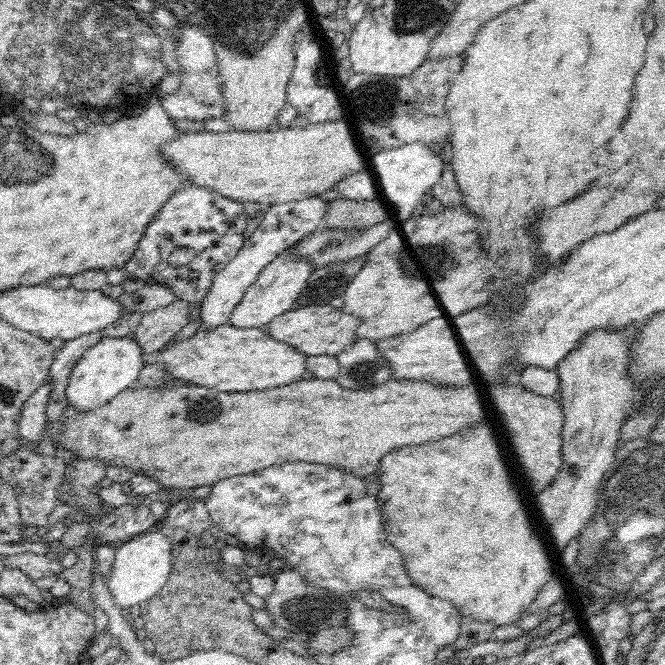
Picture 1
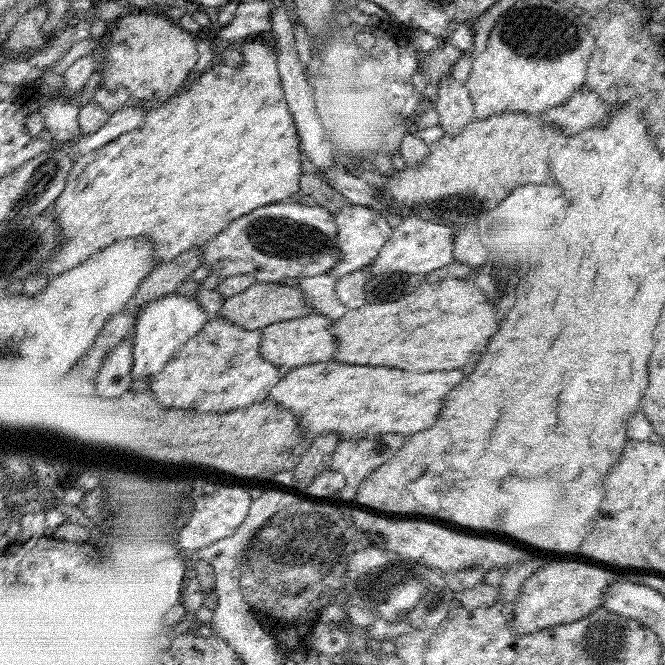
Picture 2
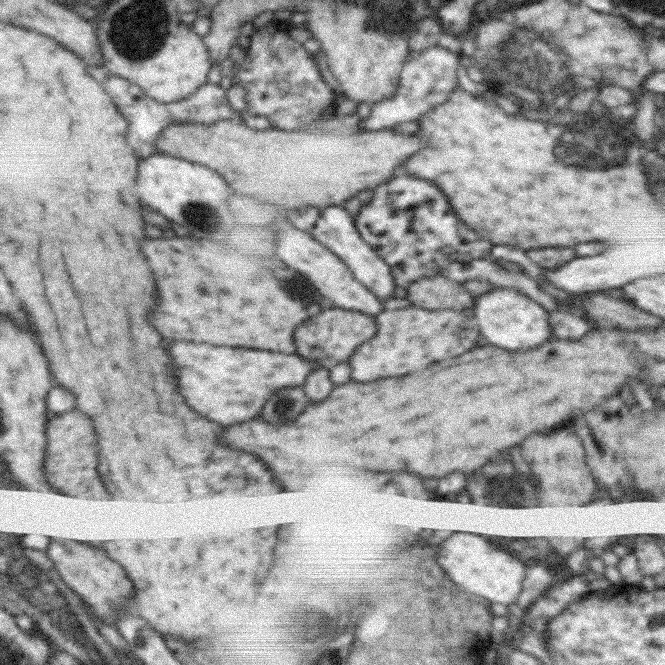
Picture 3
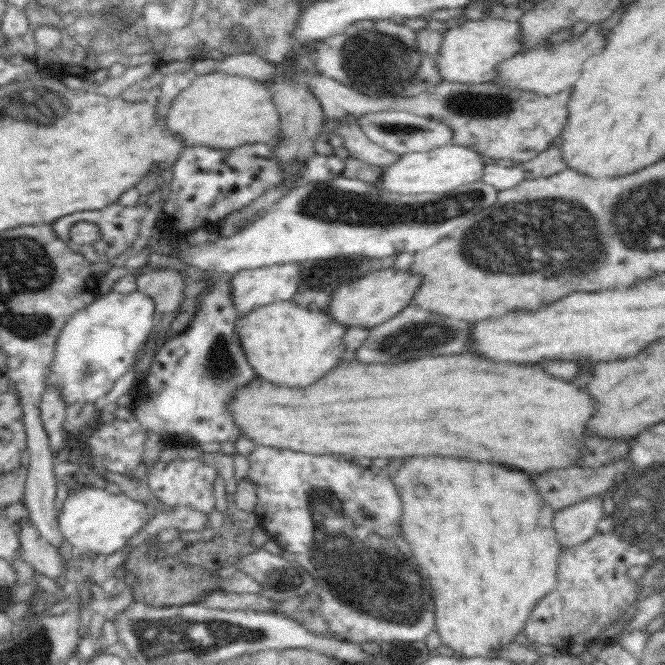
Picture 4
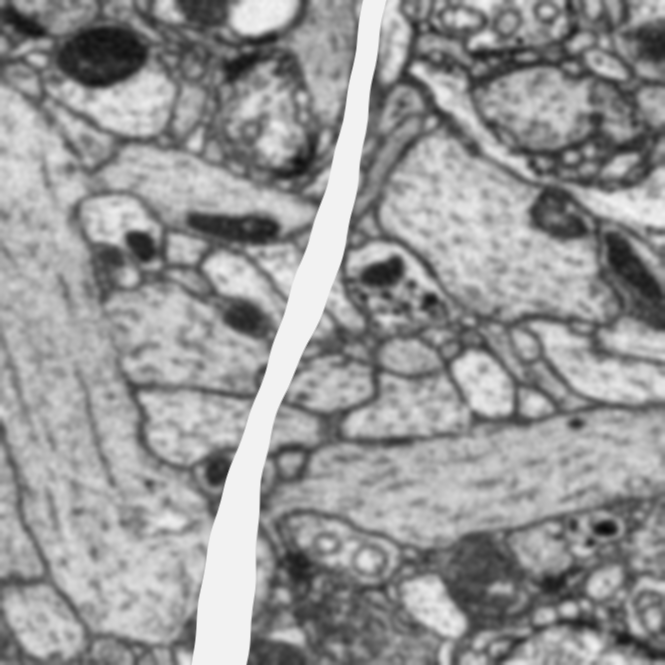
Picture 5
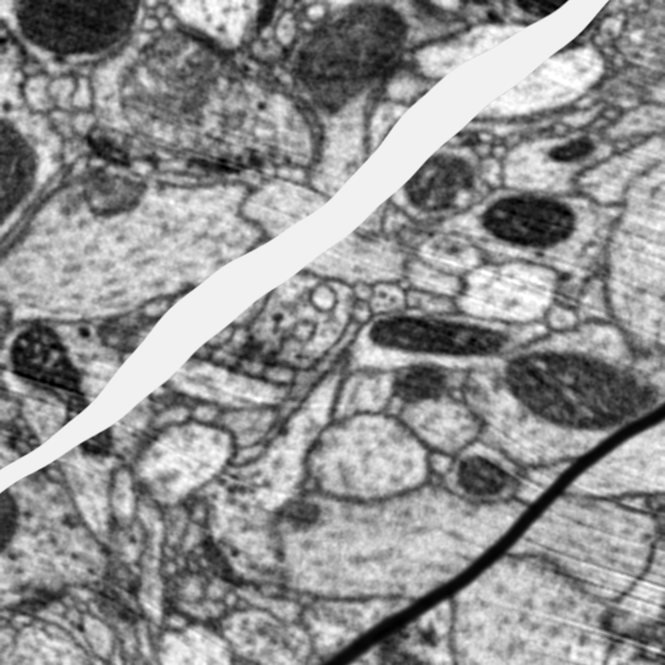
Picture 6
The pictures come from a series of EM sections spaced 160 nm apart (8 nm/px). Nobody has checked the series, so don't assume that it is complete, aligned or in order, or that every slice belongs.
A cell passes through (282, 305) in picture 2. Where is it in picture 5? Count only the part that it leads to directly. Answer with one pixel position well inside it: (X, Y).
(409, 355)

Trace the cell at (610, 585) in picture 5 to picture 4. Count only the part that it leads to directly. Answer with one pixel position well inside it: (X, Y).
(37, 554)

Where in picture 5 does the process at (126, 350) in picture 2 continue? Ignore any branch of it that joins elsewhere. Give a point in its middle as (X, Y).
(532, 404)

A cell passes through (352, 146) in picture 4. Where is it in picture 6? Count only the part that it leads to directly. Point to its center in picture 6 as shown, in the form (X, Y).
(425, 278)

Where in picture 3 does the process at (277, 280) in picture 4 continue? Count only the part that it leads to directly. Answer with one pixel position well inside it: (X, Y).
(334, 280)

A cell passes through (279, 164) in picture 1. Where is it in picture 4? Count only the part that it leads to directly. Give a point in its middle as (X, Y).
(219, 109)

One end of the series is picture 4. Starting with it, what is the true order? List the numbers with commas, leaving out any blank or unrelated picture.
4, 6, 1, 3, 5, 2

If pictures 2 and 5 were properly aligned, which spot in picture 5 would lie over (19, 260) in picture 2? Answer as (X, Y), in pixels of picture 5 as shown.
(605, 305)

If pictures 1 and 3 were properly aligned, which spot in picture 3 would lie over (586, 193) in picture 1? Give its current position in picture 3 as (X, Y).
(12, 214)

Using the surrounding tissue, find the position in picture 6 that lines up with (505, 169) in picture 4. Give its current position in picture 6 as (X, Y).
(556, 297)

